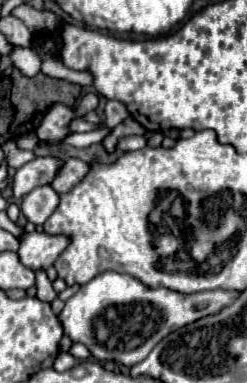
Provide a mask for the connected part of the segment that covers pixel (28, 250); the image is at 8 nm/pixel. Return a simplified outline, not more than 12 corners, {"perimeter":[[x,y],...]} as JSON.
{"perimeter":[[31,232],[21,240],[25,266],[49,268],[71,242],[65,234]]}

